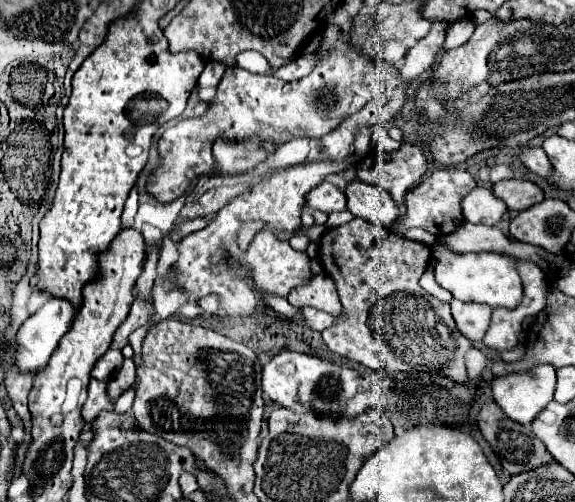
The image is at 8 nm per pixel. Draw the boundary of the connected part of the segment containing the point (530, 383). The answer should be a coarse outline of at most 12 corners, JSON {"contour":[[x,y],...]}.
{"contour":[[555,368],[497,376],[493,398],[523,426],[553,400]]}

